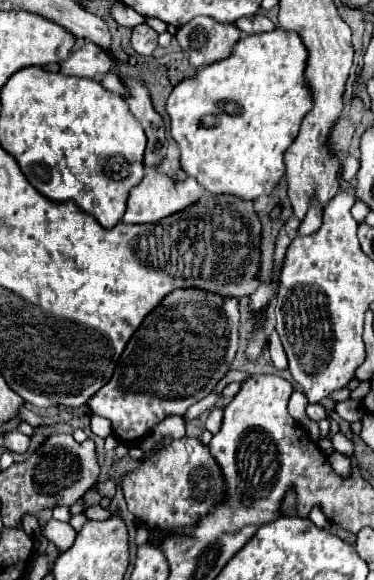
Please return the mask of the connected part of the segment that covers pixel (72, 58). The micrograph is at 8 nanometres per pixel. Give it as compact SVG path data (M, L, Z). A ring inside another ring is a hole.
M87 43L81 49L73 51L61 63L61 73L91 79L97 73L107 73L113 65L115 65L115 57L111 51L101 49L97 43Z

